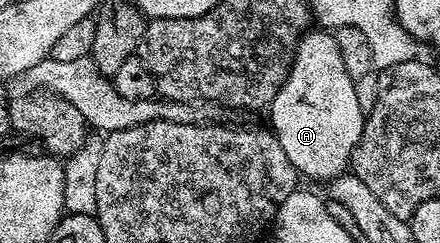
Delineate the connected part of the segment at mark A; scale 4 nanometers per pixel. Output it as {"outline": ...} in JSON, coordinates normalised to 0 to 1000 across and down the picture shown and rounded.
{"outline":[[[698,128],[677,169],[668,206],[668,255],[659,263],[659,305],[623,412],[609,436],[614,514],[627,576],[645,621],[657,691],[682,695],[695,724],[748,753],[789,708],[795,646],[823,551],[827,469],[809,407],[807,321],[782,292],[782,243],[773,243],[773,193],[764,193],[759,136],[750,128]]]}

